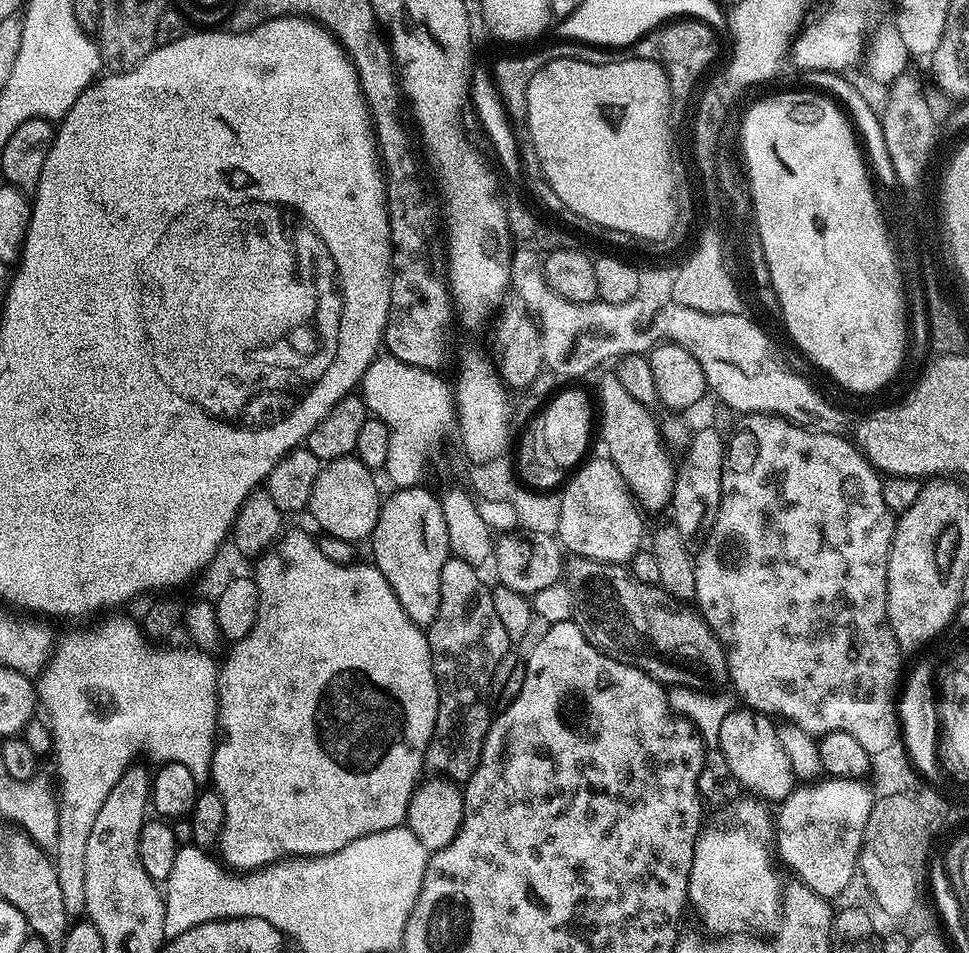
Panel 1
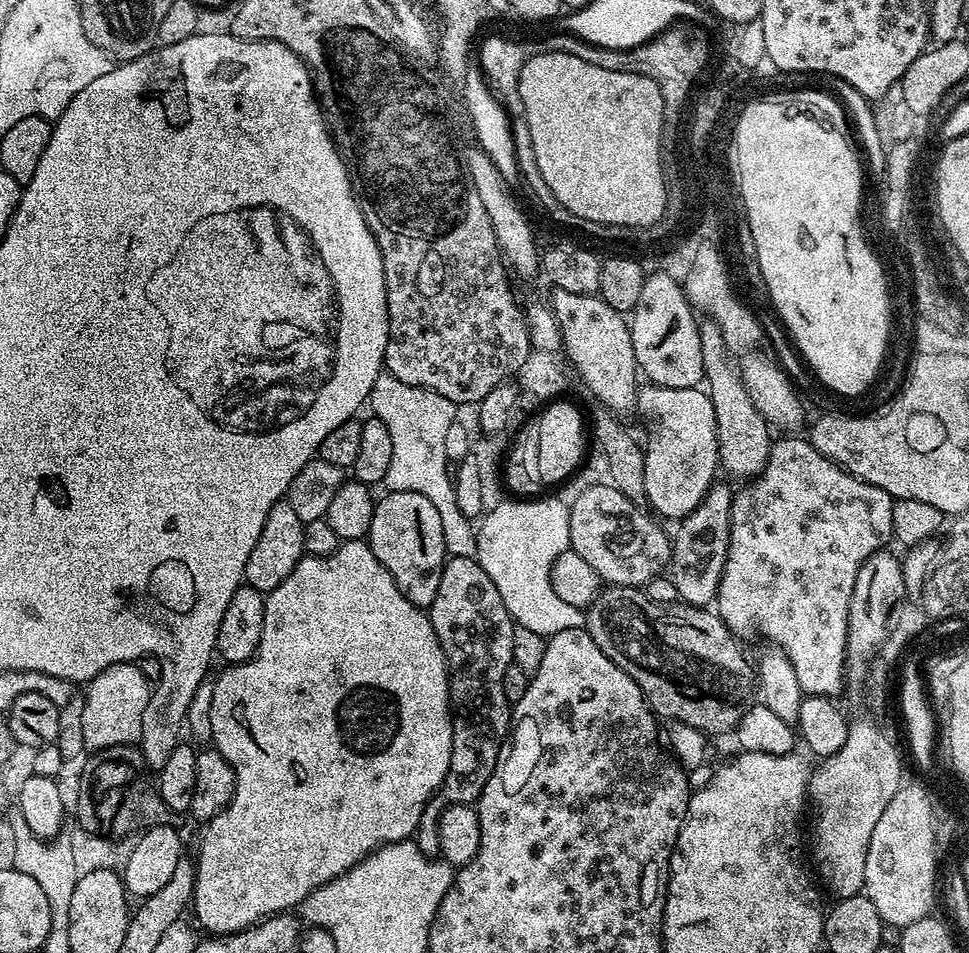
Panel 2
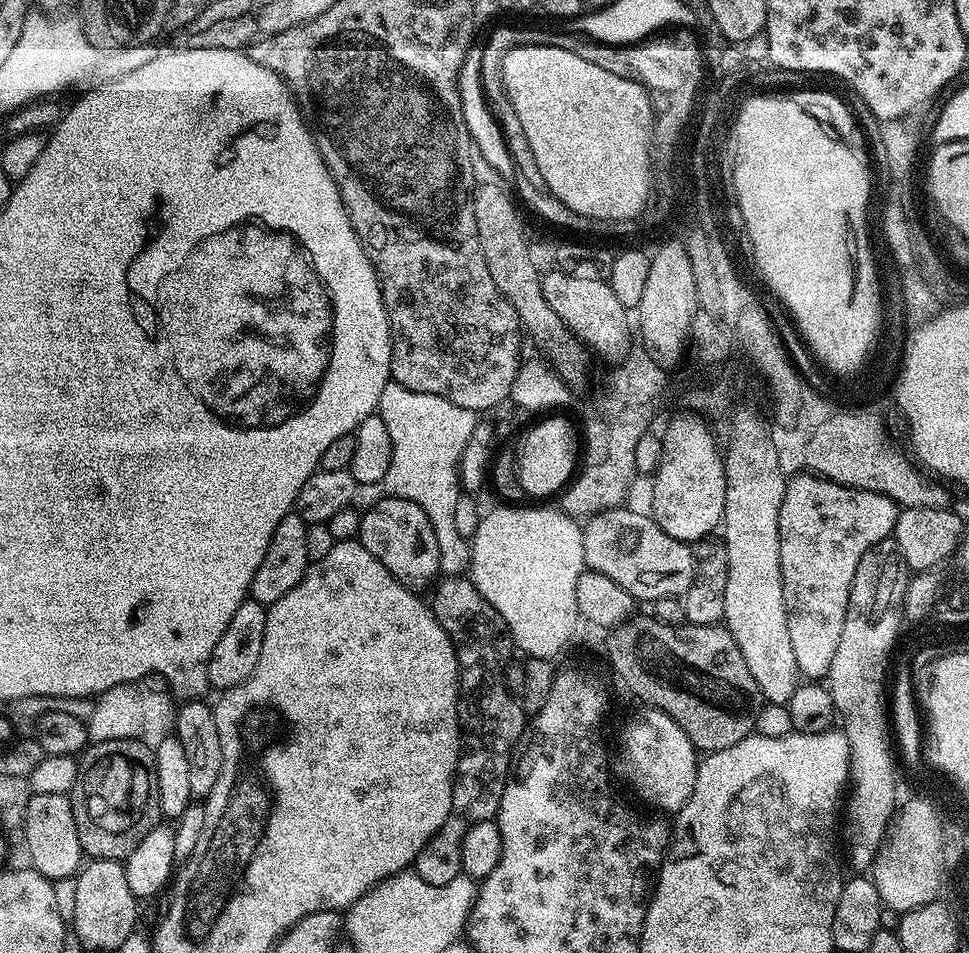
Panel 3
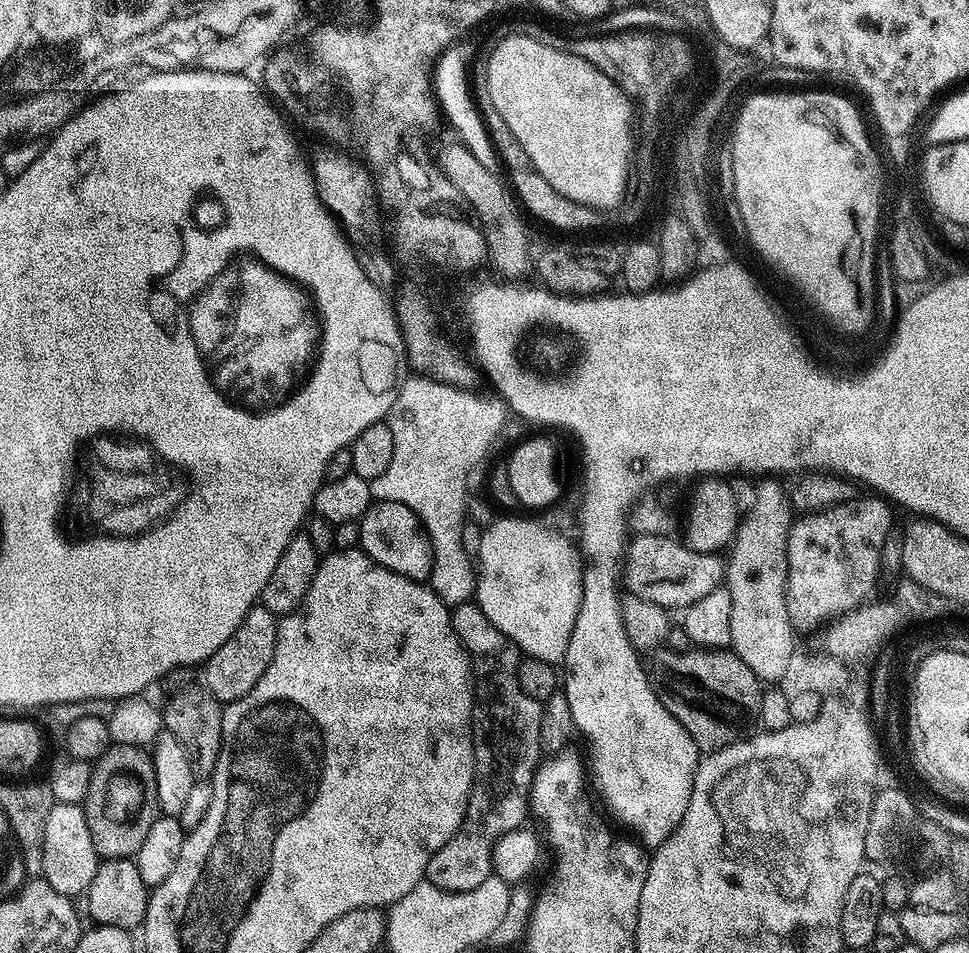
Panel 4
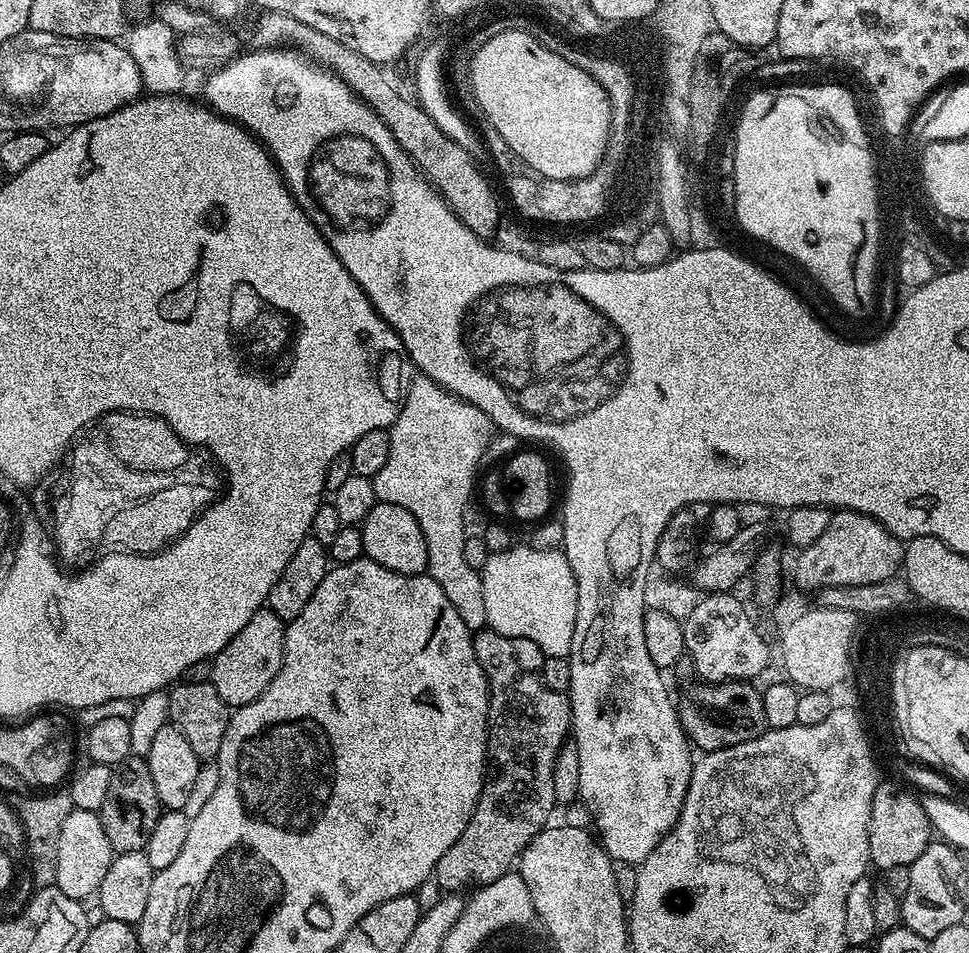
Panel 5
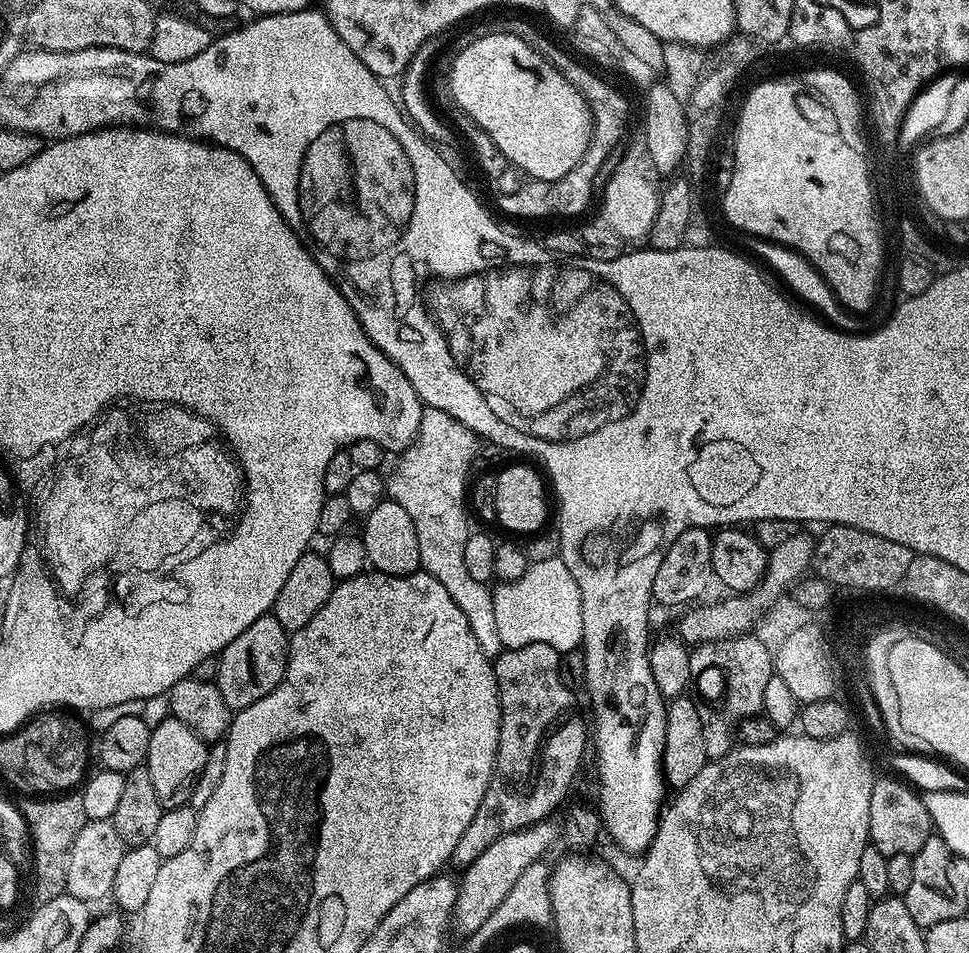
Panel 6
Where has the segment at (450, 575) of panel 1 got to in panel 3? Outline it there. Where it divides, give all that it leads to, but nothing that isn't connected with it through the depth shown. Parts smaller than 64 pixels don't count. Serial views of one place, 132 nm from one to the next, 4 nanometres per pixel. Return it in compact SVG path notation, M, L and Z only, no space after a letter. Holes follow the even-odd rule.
M445 575L443 579L435 585L436 597L430 600L430 607L454 646L460 667L460 700L456 704L456 719L460 726L462 751L456 764L456 776L452 780L452 807L465 816L465 821L490 820L500 808L504 785L510 776L510 765L514 760L512 747L519 742L520 735L526 732L526 713L521 701L504 684L504 673L513 659L514 645L502 614L498 614L498 610L486 602L484 595L467 575Z

